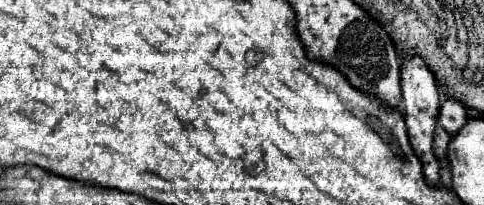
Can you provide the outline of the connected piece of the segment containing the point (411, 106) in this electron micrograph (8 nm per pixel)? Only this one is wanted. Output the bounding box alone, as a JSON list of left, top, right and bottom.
[400,56,440,184]

